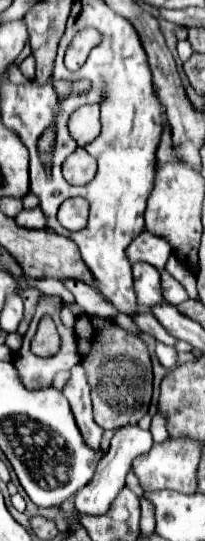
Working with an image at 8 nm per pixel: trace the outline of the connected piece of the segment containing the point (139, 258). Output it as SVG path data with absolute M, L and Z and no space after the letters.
M145 230L131 242L131 246L127 248L127 256L131 262L147 262L157 270L163 270L167 258L171 256L171 246L163 238Z

